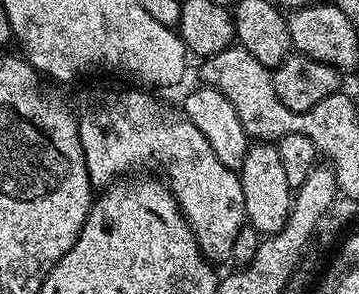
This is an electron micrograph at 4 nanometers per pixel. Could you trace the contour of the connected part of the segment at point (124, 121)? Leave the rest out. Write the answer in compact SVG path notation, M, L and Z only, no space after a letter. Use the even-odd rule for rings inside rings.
M128 90L132 91L96 91L81 101L80 111L78 107L76 124L86 169L93 188L107 188L117 177L128 177L124 175L138 170L139 167L160 167L161 173L165 175L163 178L166 180L166 186L176 198L184 220L188 223L188 227L194 233L200 246L200 252L209 261L227 260L234 246L234 239L238 236L238 231L246 224L244 217L246 197L242 193L239 174L226 169L226 165L222 165L222 161L218 161L214 149L210 149L210 145L202 142L198 129L189 119L181 117L177 112L176 116L174 112L167 111L152 96L155 94L149 93L147 90Z

